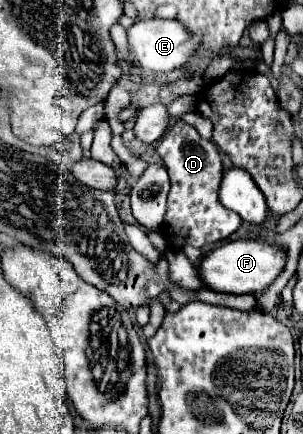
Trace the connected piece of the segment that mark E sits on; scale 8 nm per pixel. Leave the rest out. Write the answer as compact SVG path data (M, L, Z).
M140 19L128 29L128 39L132 53L144 71L164 73L184 67L194 55L200 53L202 31L188 31L188 27L178 19Z

